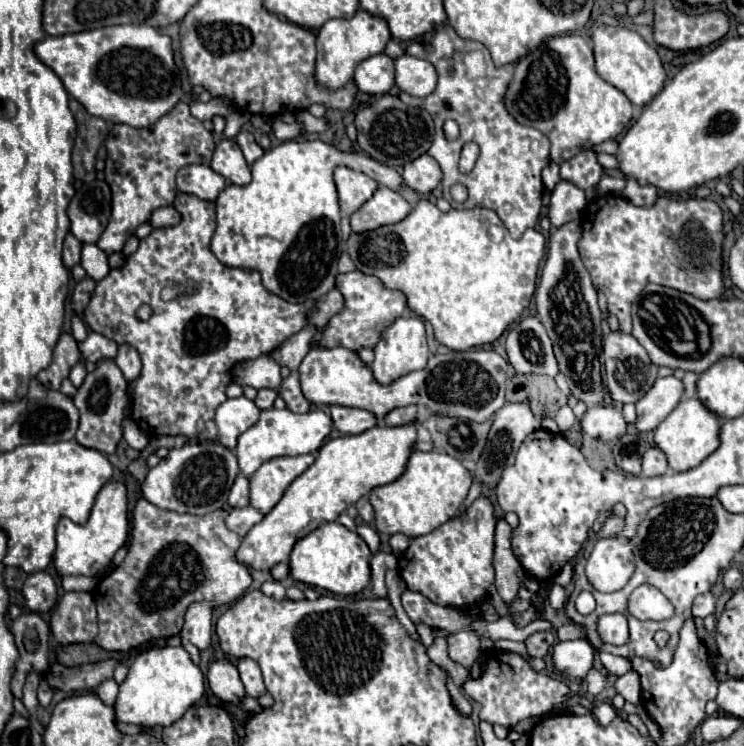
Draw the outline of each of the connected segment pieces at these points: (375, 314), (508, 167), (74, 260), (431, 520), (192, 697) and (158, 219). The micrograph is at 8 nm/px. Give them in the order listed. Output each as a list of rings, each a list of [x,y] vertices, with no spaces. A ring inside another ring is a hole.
[[[357,270],[347,272],[347,274],[337,274],[335,288],[341,292],[341,296],[345,300],[345,308],[329,320],[329,326],[323,330],[323,336],[321,336],[321,344],[319,344],[321,348],[339,348],[341,346],[355,354],[363,348],[373,348],[379,344],[383,330],[387,330],[387,326],[391,326],[391,322],[395,322],[395,318],[403,316],[403,312],[407,308],[407,300],[405,300],[403,292],[389,290],[381,284],[379,278],[367,276]]]
[[[449,24],[437,28],[429,42],[411,42],[407,48],[407,54],[411,54],[415,58],[429,60],[439,74],[439,82],[437,82],[437,88],[433,90],[433,94],[425,96],[425,98],[401,98],[401,100],[409,106],[417,106],[421,110],[427,110],[435,120],[435,138],[433,138],[429,154],[439,162],[439,166],[443,170],[445,200],[453,208],[481,206],[481,208],[495,210],[499,220],[509,230],[509,234],[513,238],[519,238],[527,228],[535,228],[535,224],[539,220],[541,192],[543,192],[541,170],[549,164],[549,140],[539,130],[515,122],[515,118],[511,118],[511,114],[507,114],[507,108],[503,106],[505,90],[501,88],[497,92],[491,88],[491,78],[499,78],[499,74],[503,74],[503,70],[507,70],[507,66],[495,68],[491,64],[491,60],[485,58],[487,60],[485,62],[487,64],[487,78],[483,78],[483,84],[479,80],[477,82],[467,80],[465,66],[461,62],[455,62],[453,54],[455,52],[465,54],[475,48],[481,48],[481,46],[471,40],[461,40]],[[477,86],[483,88],[483,92],[485,92],[483,100],[477,96]],[[447,118],[455,120],[461,128],[461,136],[457,140],[447,140],[443,136],[441,126]],[[465,142],[477,142],[481,148],[481,154],[479,154],[475,168],[471,170],[469,176],[463,176],[457,168],[459,152]],[[455,182],[461,182],[469,188],[469,200],[465,204],[457,204],[449,196],[449,188]]]
[[[67,234],[65,244],[63,244],[63,264],[67,268],[79,264],[79,260],[81,260],[81,246],[83,244],[73,234]]]
[[[414,450],[405,472],[397,480],[371,490],[369,502],[375,510],[375,526],[383,534],[405,534],[409,538],[425,536],[455,518],[471,484],[471,472],[449,454]]]
[[[165,646],[165,648],[151,648],[141,652],[129,666],[125,682],[119,686],[119,696],[115,700],[115,716],[125,724],[137,724],[145,728],[163,728],[177,722],[205,692],[205,678],[199,666],[191,662],[191,656],[181,646]]]
[[[173,206],[167,208],[159,208],[153,212],[151,220],[149,220],[155,228],[165,228],[165,226],[175,226],[179,224],[179,212]]]

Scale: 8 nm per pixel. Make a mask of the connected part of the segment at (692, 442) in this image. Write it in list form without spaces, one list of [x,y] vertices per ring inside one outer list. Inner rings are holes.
[[[689,398],[689,400],[681,400],[677,408],[659,424],[653,440],[657,448],[663,450],[663,454],[667,456],[671,470],[687,472],[699,466],[711,452],[719,448],[719,428],[721,428],[721,418],[709,412],[701,400]]]

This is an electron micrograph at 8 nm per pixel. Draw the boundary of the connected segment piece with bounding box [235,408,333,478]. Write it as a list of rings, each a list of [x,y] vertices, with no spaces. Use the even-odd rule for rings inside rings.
[[[277,408],[263,410],[259,422],[237,438],[235,454],[239,460],[239,470],[247,478],[251,478],[259,470],[259,466],[271,458],[311,454],[323,444],[323,440],[329,436],[331,430],[333,430],[331,416],[317,408],[311,408],[307,414],[295,414],[287,408],[285,410],[277,410]]]

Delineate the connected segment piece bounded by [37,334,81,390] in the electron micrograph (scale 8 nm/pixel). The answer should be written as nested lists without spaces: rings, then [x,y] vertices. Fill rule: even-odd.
[[[61,334],[55,350],[53,350],[53,362],[47,370],[43,370],[37,378],[43,382],[43,386],[51,386],[51,390],[59,390],[61,382],[69,376],[71,366],[75,366],[81,360],[77,342],[71,334]]]

